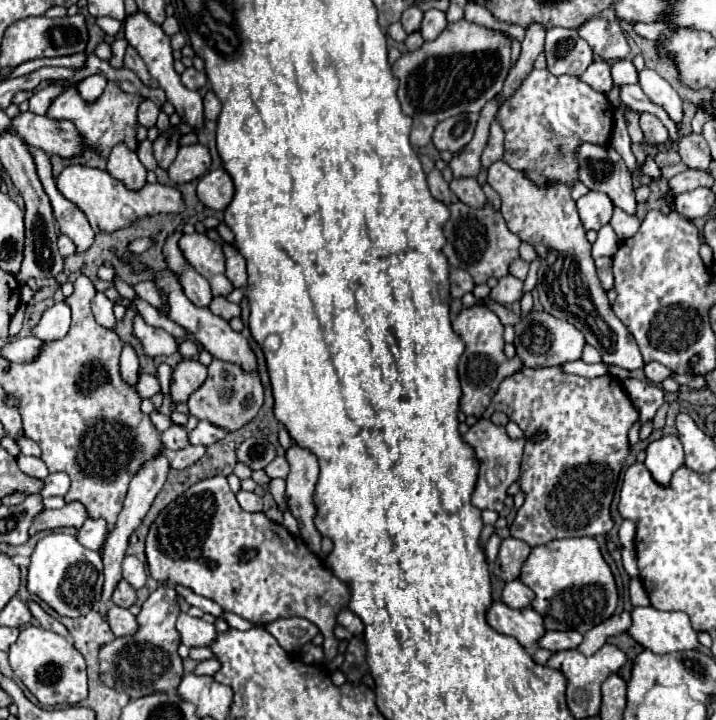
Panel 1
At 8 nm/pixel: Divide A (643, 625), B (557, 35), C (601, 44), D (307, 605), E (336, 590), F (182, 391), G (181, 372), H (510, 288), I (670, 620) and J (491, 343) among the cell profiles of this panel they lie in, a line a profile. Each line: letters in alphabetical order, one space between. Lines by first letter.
A I
B
C
D E
F G
H
J

